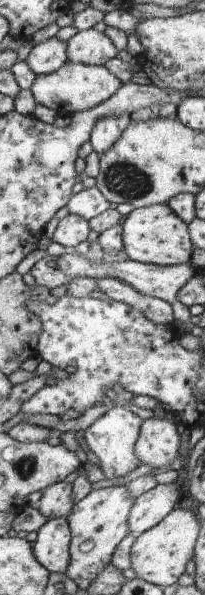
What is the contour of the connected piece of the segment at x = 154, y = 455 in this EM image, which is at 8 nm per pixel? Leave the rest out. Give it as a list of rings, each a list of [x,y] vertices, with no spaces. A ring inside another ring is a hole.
[[[166,418],[143,420],[135,444],[135,455],[153,469],[168,471],[179,453],[181,428]]]

